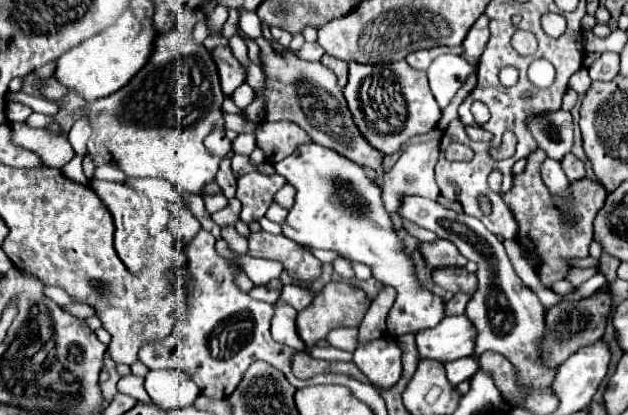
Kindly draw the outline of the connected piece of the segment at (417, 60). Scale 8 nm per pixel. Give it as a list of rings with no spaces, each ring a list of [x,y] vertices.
[[[461,46],[459,48],[431,48],[431,50],[419,50],[419,52],[413,52],[409,54],[405,60],[411,68],[415,70],[427,70],[429,64],[439,56],[439,54],[461,54]]]

